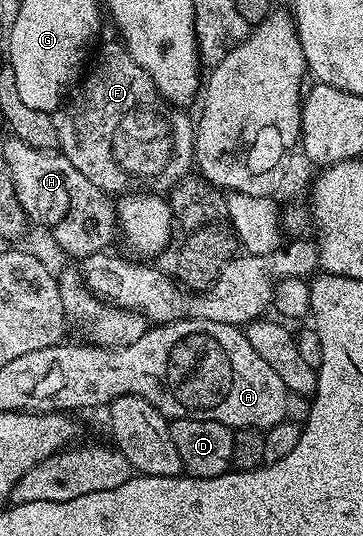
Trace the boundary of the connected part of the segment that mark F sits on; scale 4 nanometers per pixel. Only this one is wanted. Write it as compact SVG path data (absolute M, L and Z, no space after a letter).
M120 41L107 43L98 52L97 63L91 66L72 97L53 114L60 153L65 154L67 160L71 160L71 164L75 164L75 168L79 168L79 172L83 172L83 176L87 176L87 180L95 184L95 188L104 190L110 196L130 192L164 195L194 169L194 119L189 119L185 115L188 113L181 108L170 109L169 118L165 115L165 99L161 97L147 72L143 72L139 64L131 60Z

